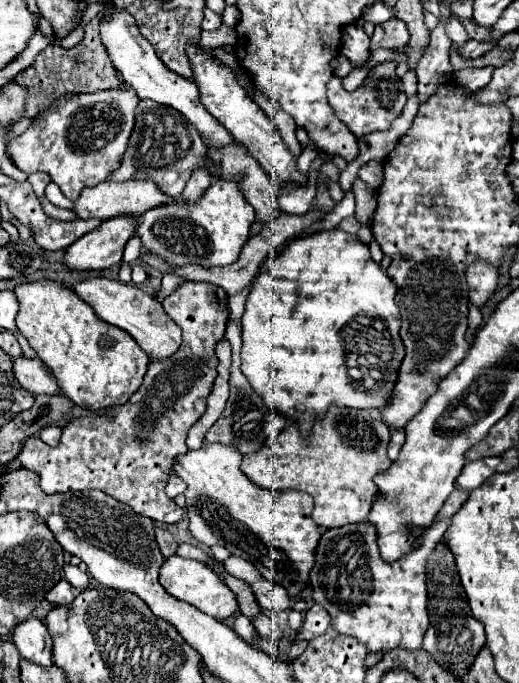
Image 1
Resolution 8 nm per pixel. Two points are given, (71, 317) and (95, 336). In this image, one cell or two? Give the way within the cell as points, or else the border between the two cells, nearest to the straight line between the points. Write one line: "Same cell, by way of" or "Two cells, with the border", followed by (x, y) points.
Same cell, by way of (83, 334)

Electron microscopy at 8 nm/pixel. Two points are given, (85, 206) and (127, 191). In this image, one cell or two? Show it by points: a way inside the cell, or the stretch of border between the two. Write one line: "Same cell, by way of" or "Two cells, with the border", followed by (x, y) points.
Same cell, by way of (105, 191)

